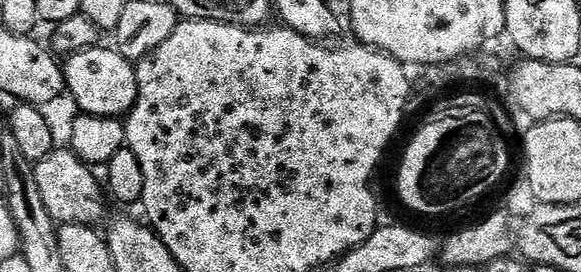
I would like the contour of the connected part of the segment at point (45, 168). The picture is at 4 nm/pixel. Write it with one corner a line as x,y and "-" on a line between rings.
54,149
35,165
35,181
39,181
39,193
43,196
43,205
47,205
47,213
51,213
54,224
57,225
78,223
91,227
101,225
101,222
104,224
107,195
102,180
100,183
93,176
96,175
94,168
84,163
73,150
64,150

